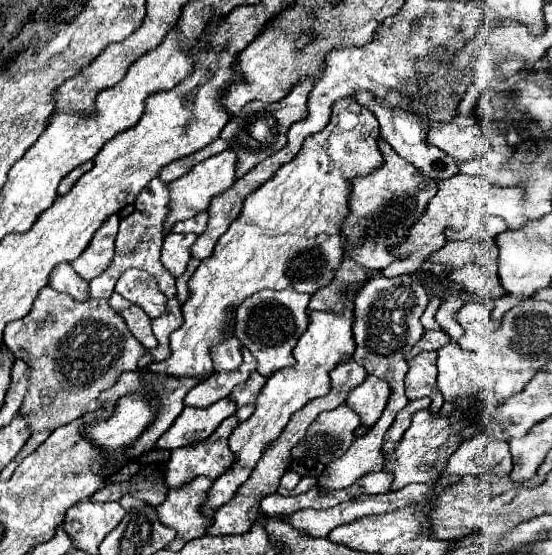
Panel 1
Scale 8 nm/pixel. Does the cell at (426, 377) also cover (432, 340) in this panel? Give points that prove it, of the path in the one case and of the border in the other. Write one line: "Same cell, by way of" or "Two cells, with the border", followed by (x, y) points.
Two cells, with the border (408, 361), (412, 360), (412, 358), (415, 358), (415, 355), (421, 354), (422, 352), (437, 351)

